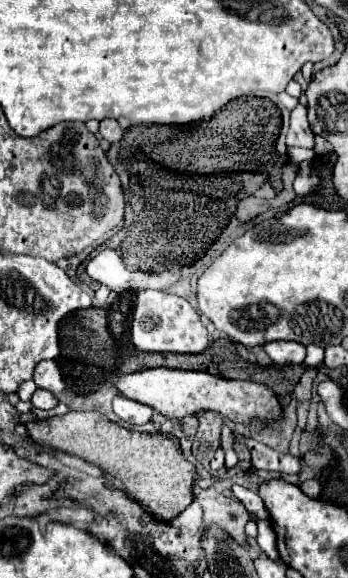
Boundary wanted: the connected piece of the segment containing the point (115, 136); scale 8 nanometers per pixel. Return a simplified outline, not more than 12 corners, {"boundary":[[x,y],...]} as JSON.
{"boundary":[[116,119],[100,121],[100,135],[118,143],[124,131]]}

